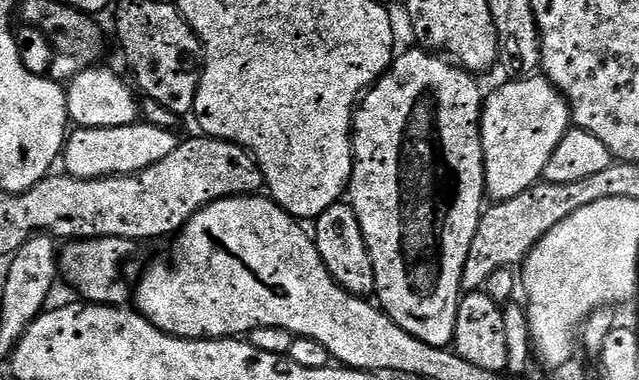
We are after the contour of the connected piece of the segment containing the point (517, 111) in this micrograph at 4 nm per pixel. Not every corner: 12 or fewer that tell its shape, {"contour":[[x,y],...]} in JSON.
{"contour":[[543,75],[512,78],[480,111],[484,191],[541,183],[572,124]]}

